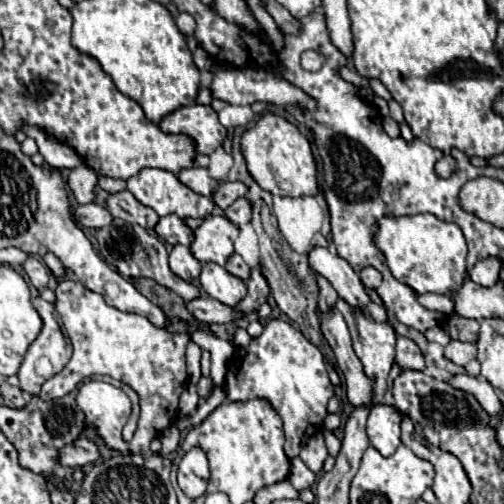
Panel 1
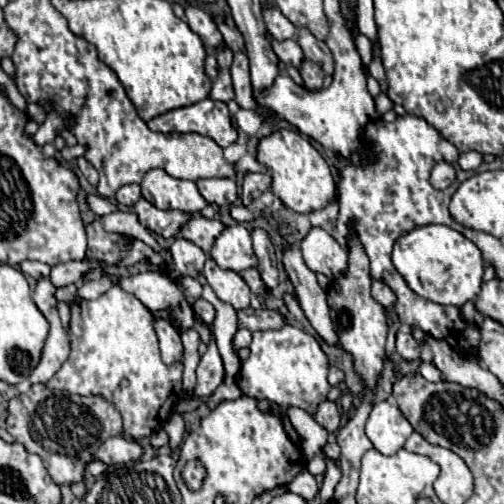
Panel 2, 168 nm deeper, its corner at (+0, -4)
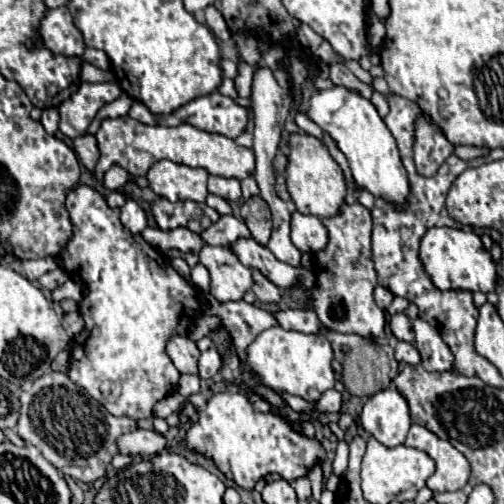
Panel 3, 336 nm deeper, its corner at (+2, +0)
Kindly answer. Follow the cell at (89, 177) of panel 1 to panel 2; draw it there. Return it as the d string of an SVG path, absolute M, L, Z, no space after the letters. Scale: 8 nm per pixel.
M87 194L87 204L89 204L89 208L91 208L97 216L103 216L103 214L109 214L109 212L115 212L115 210L117 210L107 198L101 198L101 196L97 196L97 194Z

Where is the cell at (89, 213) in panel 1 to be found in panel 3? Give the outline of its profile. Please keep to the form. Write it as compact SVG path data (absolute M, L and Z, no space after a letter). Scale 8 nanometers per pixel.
M129 198L127 204L121 208L121 222L133 234L139 234L147 228L147 214L141 204L137 204L133 198Z

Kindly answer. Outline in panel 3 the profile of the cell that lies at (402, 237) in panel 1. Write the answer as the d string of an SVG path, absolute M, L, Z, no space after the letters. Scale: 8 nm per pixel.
M429 228L421 240L421 260L427 274L439 290L471 290L489 294L497 286L497 264L491 252L485 250L481 238L475 232L463 232L453 228Z

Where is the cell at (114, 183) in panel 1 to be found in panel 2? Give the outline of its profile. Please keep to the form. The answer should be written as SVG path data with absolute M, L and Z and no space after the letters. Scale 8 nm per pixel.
M127 184L127 186L121 186L115 194L117 202L123 206L123 208L131 208L139 198L141 198L141 188L139 184Z

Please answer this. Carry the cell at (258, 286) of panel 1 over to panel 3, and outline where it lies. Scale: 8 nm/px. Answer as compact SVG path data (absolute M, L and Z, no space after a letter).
M251 196L241 206L241 218L245 220L253 238L265 246L271 236L271 212L267 202L261 196Z

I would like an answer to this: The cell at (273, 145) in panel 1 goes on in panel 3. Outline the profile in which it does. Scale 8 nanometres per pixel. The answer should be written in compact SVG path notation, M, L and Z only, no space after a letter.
M291 134L289 138L289 164L287 164L287 190L301 214L313 214L317 218L331 218L339 214L345 204L347 184L339 164L329 154L327 146L309 134Z

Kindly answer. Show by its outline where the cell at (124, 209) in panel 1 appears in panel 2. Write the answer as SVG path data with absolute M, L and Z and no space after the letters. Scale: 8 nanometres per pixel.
M143 198L131 206L131 212L137 214L139 222L143 222L143 226L147 230L151 230L151 232L155 232L155 234L159 234L163 238L175 236L177 230L179 230L179 226L185 224L191 218L189 214L183 214L183 212L177 212L177 210L163 212L163 210L151 206Z

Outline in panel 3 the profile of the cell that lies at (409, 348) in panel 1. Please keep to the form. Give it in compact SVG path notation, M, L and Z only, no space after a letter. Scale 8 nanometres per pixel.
M399 312L399 314L393 314L391 320L389 320L389 326L391 326L391 332L395 334L397 340L405 340L405 342L413 342L413 328L411 328L411 320Z

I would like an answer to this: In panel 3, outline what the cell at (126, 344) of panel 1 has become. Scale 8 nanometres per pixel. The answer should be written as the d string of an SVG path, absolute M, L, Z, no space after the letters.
M77 186L77 190L75 190L75 188L69 190L69 194L67 194L67 198L65 198L65 208L67 208L69 218L71 218L71 224L73 224L73 236L71 236L71 240L63 246L63 250L59 252L59 260L63 260L63 262L75 262L77 268L79 268L79 276L81 276L81 282L83 282L83 288L85 288L83 300L79 302L79 312L83 314L83 318L85 318L85 322L87 322L87 324L85 324L85 334L81 332L81 338L79 338L79 340L73 344L73 348L71 348L69 378L71 378L75 384L79 384L81 388L85 388L85 390L87 390L97 402L101 402L101 404L107 408L107 412L111 412L113 416L129 416L129 418L135 418L135 420L149 418L149 416L151 416L153 404L155 404L157 400L165 398L167 394L175 392L175 388L177 388L177 382L179 382L181 374L177 372L177 368L173 366L171 358L167 356L165 346L167 346L169 338L173 338L173 336L185 336L185 334L189 332L189 310L201 310L201 308L203 308L203 296L201 296L203 292L201 292L199 288L195 288L191 282L187 282L187 280L173 268L171 258L169 258L167 254L159 252L159 250L153 248L151 244L147 244L147 242L143 240L141 234L131 234L131 232L121 224L121 220L119 220L119 208L117 208L117 210L109 208L107 202L105 202L105 196L103 196L101 192L97 192L95 188L91 188L91 186Z

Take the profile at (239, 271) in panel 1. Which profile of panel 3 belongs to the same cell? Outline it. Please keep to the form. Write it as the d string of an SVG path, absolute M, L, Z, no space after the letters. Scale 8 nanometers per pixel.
M253 270L253 280L255 280L253 292L255 292L259 302L263 302L263 304L275 304L275 302L281 300L281 290L275 284L271 284L259 270Z

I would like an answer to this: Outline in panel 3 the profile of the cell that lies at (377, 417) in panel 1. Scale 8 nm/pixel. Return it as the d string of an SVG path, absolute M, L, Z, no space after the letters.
M385 388L373 394L361 410L363 428L385 446L399 446L411 426L407 400L395 388Z

